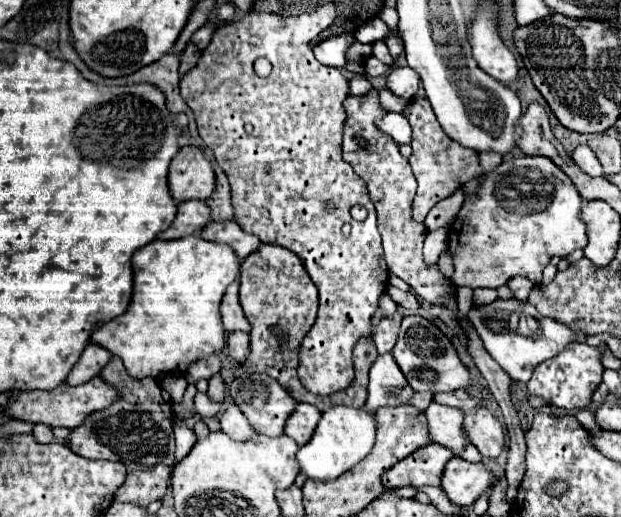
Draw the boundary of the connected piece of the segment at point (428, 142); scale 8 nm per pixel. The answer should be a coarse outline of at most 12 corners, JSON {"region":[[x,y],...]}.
{"region":[[428,99],[402,115],[412,127],[418,181],[412,219],[484,171],[478,151],[452,141]]}

